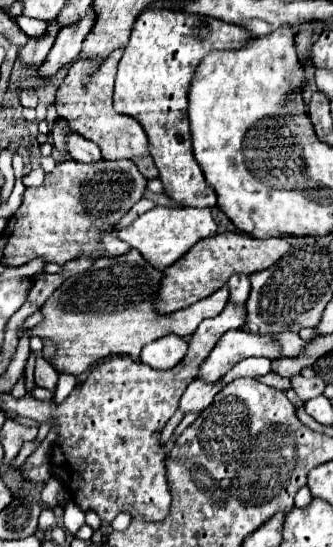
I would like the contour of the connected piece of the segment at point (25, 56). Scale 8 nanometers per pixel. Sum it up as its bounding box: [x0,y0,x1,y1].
[19,22,59,68]

